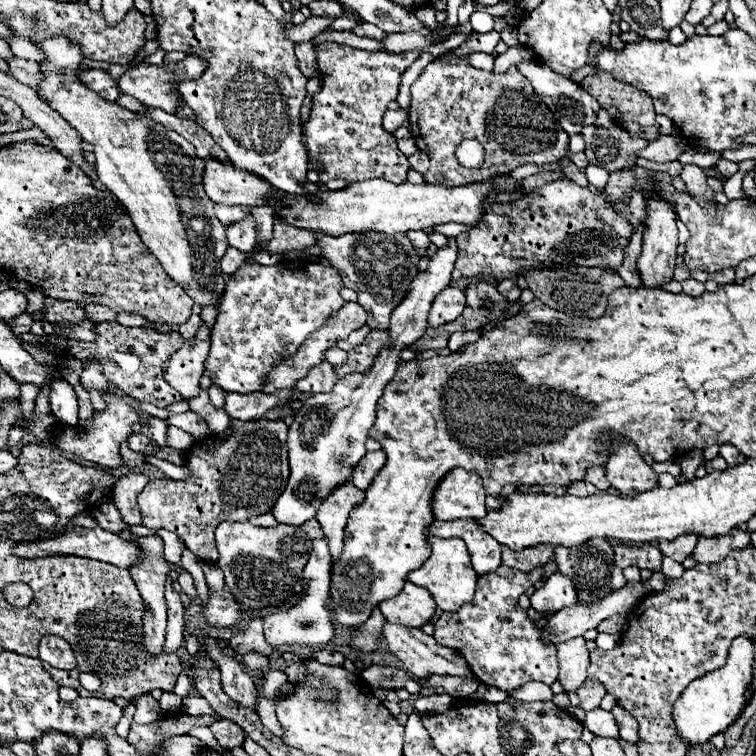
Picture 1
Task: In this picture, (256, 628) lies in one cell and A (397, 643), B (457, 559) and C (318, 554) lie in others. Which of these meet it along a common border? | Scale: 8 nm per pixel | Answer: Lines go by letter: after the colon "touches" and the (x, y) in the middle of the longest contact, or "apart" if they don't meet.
A: apart
B: apart
C: touches (265, 637)

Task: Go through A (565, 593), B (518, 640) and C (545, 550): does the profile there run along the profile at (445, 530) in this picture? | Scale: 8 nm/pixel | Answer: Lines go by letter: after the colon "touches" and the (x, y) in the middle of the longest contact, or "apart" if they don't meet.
A: apart
B: touches (491, 571)
C: touches (501, 554)

